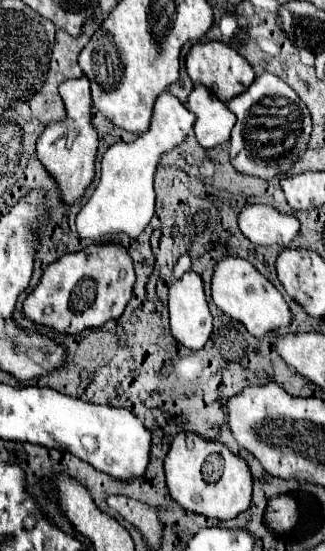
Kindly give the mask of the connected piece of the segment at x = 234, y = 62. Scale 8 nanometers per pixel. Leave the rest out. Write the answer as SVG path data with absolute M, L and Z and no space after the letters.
M219 41L193 45L191 51L187 53L185 65L187 65L187 73L189 73L191 81L205 85L223 103L241 95L243 91L247 91L249 85L255 79L255 73L251 69L251 65L239 53L235 53L235 49L231 49L231 47L227 47L225 43L219 43Z

